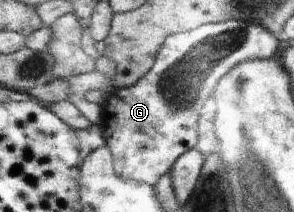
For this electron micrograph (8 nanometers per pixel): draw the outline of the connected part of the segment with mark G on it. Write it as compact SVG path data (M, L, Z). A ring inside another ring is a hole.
M226 19L210 25L202 25L190 33L170 34L162 43L154 65L130 87L115 88L105 95L99 127L105 144L113 157L113 168L124 179L145 183L154 187L158 180L171 171L176 159L196 143L198 109L208 99L216 82L236 63L245 59L270 59L278 49L278 39L258 27L258 23L246 23L242 19Z

